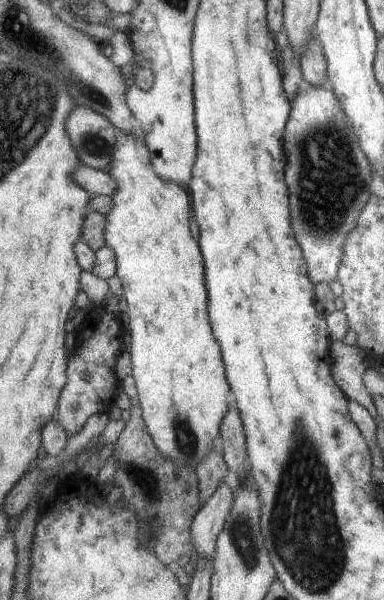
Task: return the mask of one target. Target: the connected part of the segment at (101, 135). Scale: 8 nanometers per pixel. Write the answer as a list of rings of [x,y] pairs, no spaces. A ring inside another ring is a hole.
[[[78,106],[69,113],[65,129],[82,164],[106,172],[113,161],[115,145],[125,137],[103,115]]]

